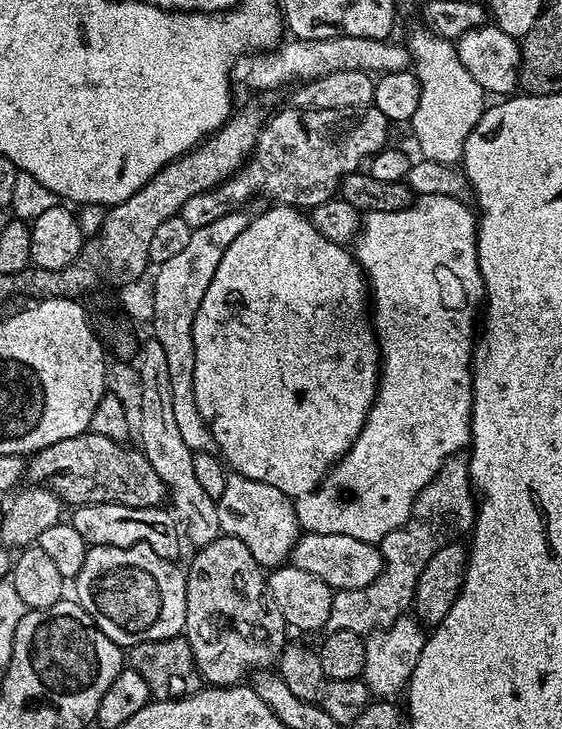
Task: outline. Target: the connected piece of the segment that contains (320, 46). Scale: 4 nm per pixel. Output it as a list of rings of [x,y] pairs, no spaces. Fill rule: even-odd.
[[[335,36],[325,40],[288,38],[271,50],[252,50],[239,56],[232,66],[232,78],[237,85],[245,84],[248,88],[257,88],[264,92],[267,88],[280,88],[291,80],[307,82],[342,70],[358,70],[369,74],[409,71],[410,57],[407,47],[403,43],[392,43],[391,39],[375,40],[353,36]]]

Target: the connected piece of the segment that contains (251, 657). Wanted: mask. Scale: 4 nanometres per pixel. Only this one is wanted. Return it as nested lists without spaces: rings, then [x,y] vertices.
[[[221,534],[195,554],[197,556],[193,558],[192,565],[186,568],[188,597],[183,635],[194,654],[196,669],[200,671],[200,679],[205,685],[218,688],[236,686],[257,669],[271,669],[279,661],[280,651],[286,643],[284,616],[277,608],[270,606],[265,569],[246,548],[245,542]]]

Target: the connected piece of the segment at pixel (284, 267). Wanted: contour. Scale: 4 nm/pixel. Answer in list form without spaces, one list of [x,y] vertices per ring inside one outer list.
[[[281,202],[277,203],[276,206],[277,208],[266,209],[261,216],[253,215],[249,219],[246,230],[242,230],[242,234],[238,234],[238,238],[234,238],[234,242],[230,242],[230,246],[222,254],[222,262],[218,262],[218,270],[206,290],[206,298],[202,298],[202,306],[198,306],[198,314],[194,318],[194,330],[192,331],[194,334],[194,398],[198,398],[198,410],[202,410],[202,418],[208,423],[208,428],[212,431],[213,438],[216,439],[219,455],[223,457],[227,467],[233,473],[240,473],[246,478],[254,479],[258,482],[269,483],[270,486],[276,486],[278,490],[282,490],[282,493],[295,498],[304,496],[308,492],[313,492],[317,484],[328,475],[329,468],[341,456],[346,455],[352,443],[358,438],[358,434],[368,417],[370,406],[376,397],[376,390],[380,387],[380,345],[370,319],[370,289],[368,281],[364,273],[360,271],[360,265],[357,264],[355,255],[345,245],[335,244],[326,238],[322,238],[322,234],[318,234],[318,230],[314,230],[311,219],[301,209]]]

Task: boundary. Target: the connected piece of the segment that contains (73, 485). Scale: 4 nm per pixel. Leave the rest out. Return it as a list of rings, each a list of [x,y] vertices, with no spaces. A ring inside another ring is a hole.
[[[92,431],[83,432],[74,438],[62,438],[62,442],[54,442],[31,455],[26,464],[26,476],[33,485],[50,486],[65,505],[161,507],[168,496],[168,487],[162,478],[158,478],[154,466],[150,466],[139,447],[127,448],[128,446],[127,443]]]

